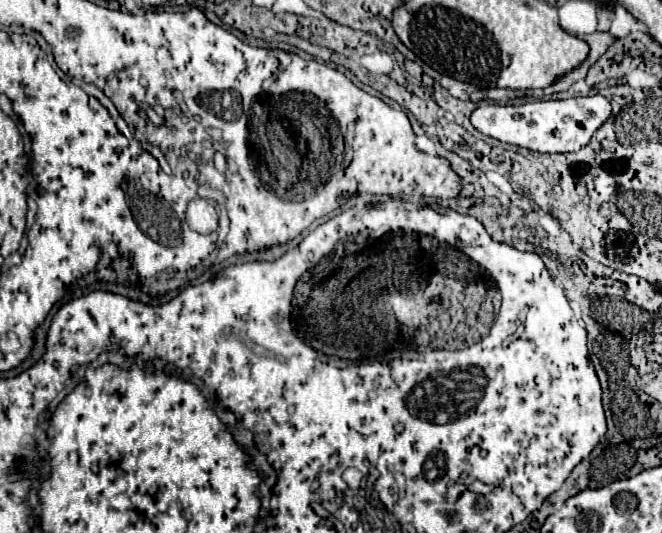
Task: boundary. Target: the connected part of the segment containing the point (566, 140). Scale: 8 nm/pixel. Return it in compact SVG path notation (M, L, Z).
M572 97L562 101L530 101L518 107L508 105L478 105L472 115L470 123L476 127L478 133L500 139L510 145L526 147L538 153L568 153L578 151L584 147L596 129L610 117L612 107L606 97Z

